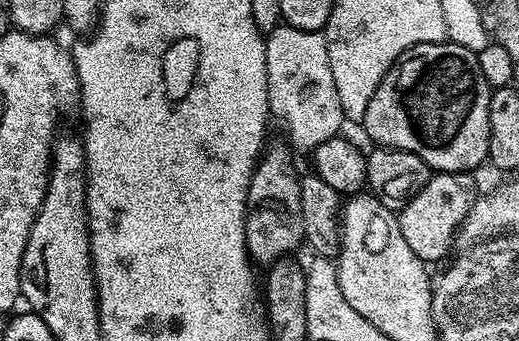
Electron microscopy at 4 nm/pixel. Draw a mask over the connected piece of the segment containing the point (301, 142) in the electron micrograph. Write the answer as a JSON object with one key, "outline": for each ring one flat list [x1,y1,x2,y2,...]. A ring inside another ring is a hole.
{"outline":[[281,23,265,37,266,69,268,70,268,98,270,114,282,123,285,139,295,153,311,154,322,142,343,131,344,117,340,110,340,97,336,94,336,78,332,78,332,66,328,62,328,42,322,32,296,30,288,23]]}

